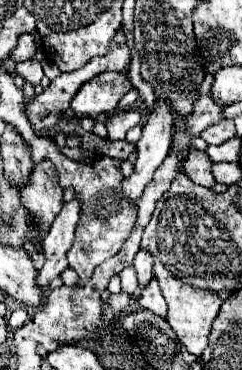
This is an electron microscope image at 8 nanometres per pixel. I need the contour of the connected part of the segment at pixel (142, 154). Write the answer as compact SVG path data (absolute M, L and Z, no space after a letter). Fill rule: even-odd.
M164 98L156 100L150 118L144 124L144 132L138 142L138 160L136 160L134 174L122 182L124 192L132 202L136 202L142 196L142 190L152 180L154 170L168 156L170 142L172 142L172 126L174 126L172 112L174 110L168 100Z

